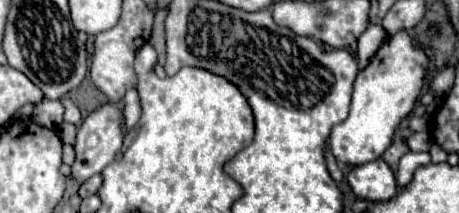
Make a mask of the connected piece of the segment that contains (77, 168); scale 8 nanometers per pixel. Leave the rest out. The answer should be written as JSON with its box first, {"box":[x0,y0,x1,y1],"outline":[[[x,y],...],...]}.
{"box":[71,103,123,183],"outline":[[[107,103],[101,109],[87,115],[87,119],[79,125],[75,135],[75,163],[71,165],[71,179],[83,183],[91,175],[101,173],[103,167],[107,167],[115,155],[121,151],[123,145],[123,131],[121,131],[121,109],[123,103]]]}

